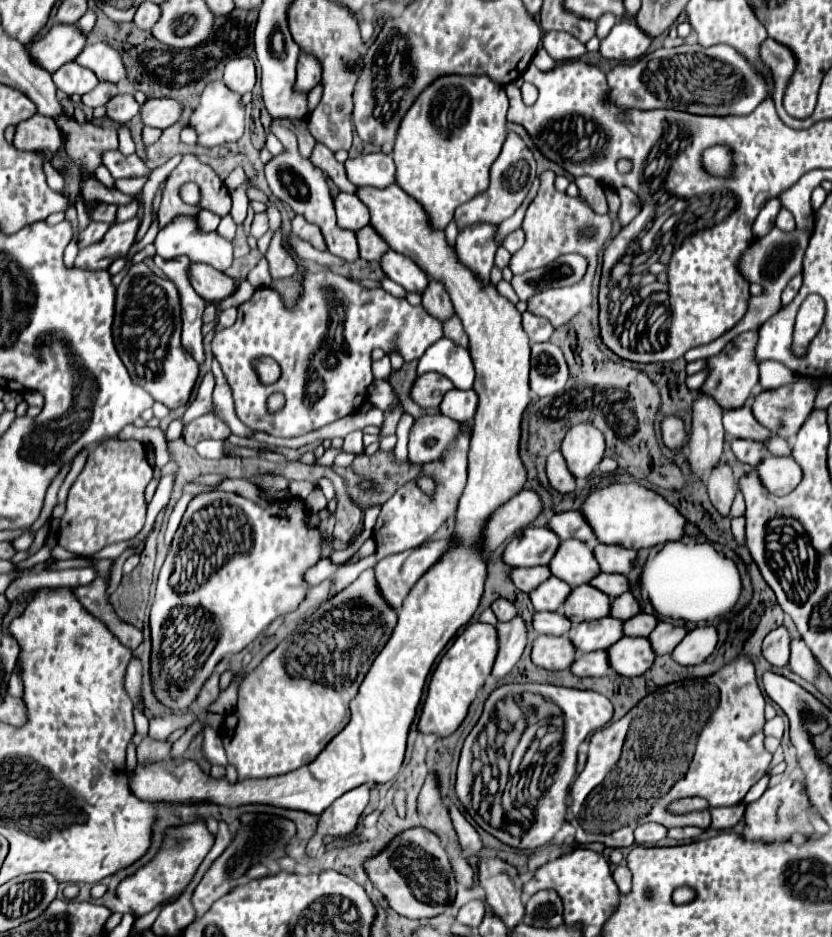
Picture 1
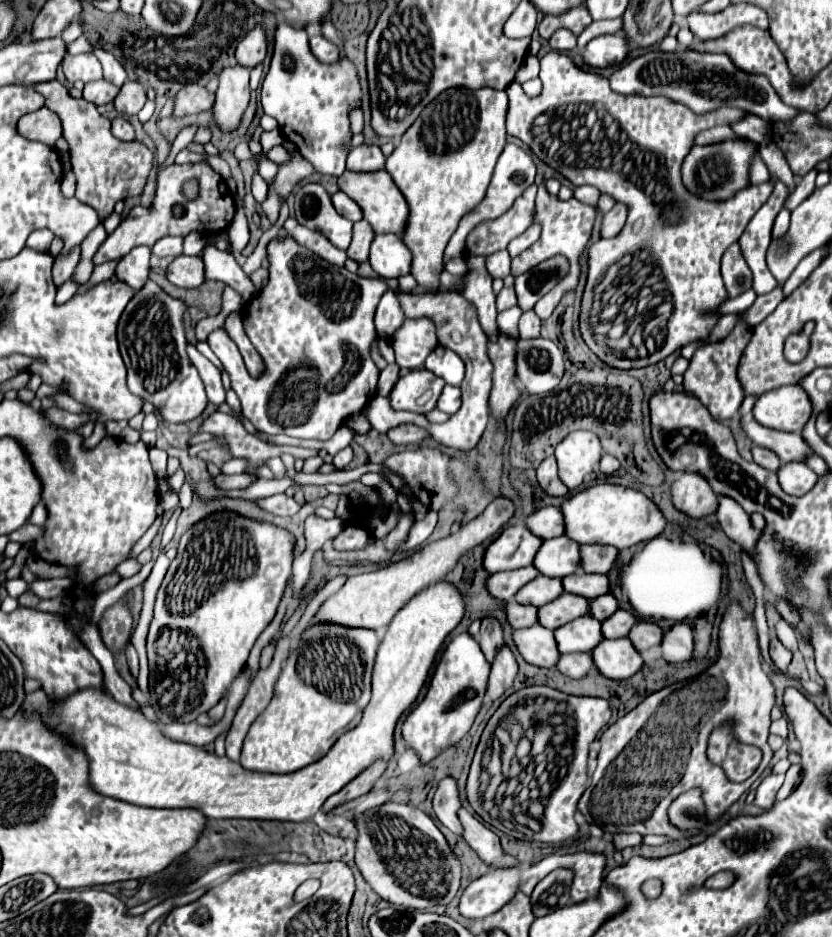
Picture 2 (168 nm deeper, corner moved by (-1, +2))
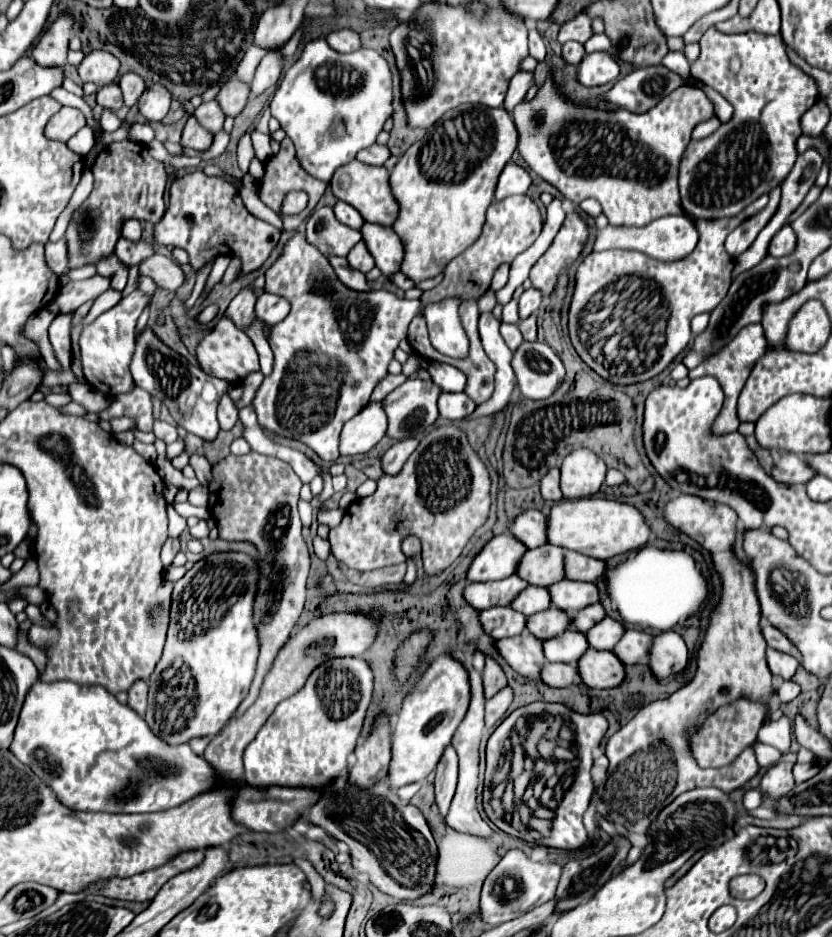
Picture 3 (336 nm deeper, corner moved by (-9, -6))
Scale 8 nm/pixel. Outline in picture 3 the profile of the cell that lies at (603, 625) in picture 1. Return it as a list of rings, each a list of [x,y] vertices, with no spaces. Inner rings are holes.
[[[565,630],[563,634],[543,642],[543,656],[547,662],[565,662],[575,664],[587,650],[587,640],[583,632]]]

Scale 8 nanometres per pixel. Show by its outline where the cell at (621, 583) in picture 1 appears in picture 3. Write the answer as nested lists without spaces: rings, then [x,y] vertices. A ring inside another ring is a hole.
[[[561,580],[547,588],[551,592],[551,602],[563,612],[577,612],[589,604],[599,602],[599,590],[593,582],[573,582]]]

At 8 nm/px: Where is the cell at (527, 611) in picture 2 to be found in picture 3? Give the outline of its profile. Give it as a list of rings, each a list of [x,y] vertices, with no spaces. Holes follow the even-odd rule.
[[[495,606],[483,610],[479,612],[479,622],[483,626],[483,632],[495,640],[505,636],[517,636],[525,630],[525,616],[521,612],[515,612],[511,606]]]

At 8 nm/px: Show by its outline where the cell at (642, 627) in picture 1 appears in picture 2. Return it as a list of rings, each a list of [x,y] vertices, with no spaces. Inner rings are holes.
[[[617,610],[611,618],[603,622],[603,636],[607,638],[623,638],[637,624],[637,618],[627,610]]]

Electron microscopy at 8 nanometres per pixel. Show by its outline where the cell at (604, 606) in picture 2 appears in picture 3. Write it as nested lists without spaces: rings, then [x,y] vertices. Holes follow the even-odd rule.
[[[591,604],[587,608],[581,608],[579,612],[571,612],[571,626],[579,632],[587,632],[593,624],[605,618],[605,610],[601,604]]]

